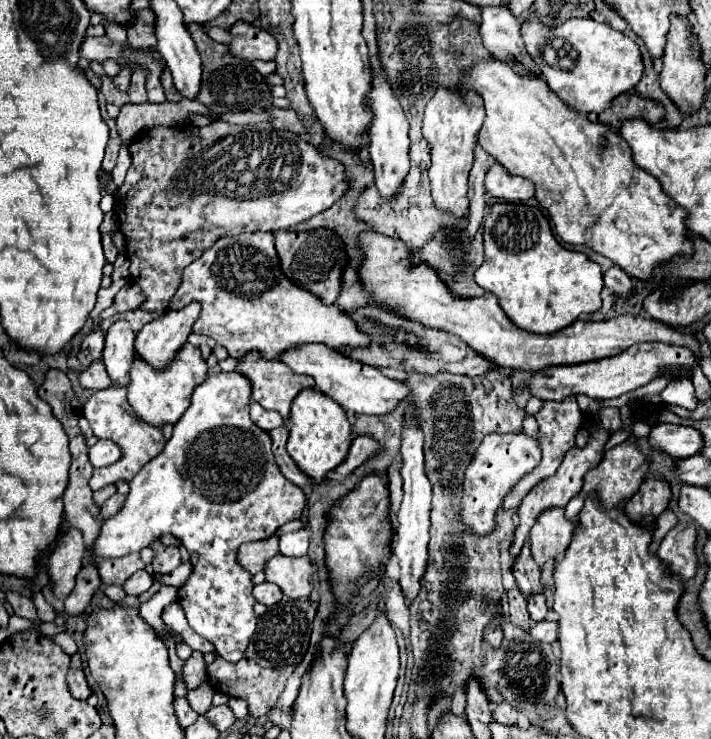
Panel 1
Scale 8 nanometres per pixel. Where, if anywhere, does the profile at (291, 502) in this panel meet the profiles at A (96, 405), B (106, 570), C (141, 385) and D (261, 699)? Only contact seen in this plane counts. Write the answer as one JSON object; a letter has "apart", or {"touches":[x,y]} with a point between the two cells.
{"A":{"touches":[148,461]},"B":{"touches":[116,557]},"C":{"touches":[190,400]},"D":{"touches":[244,650]}}

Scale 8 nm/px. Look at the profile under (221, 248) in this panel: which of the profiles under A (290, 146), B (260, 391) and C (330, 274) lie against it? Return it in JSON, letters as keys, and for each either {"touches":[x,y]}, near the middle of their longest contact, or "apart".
{"A":{"touches":[207,249]},"B":{"touches":[259,355]},"C":{"touches":[291,281]}}

